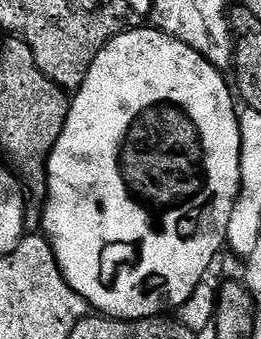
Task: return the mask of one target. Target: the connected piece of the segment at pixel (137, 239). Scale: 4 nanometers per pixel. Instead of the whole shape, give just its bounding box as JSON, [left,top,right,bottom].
[43,26,240,320]

